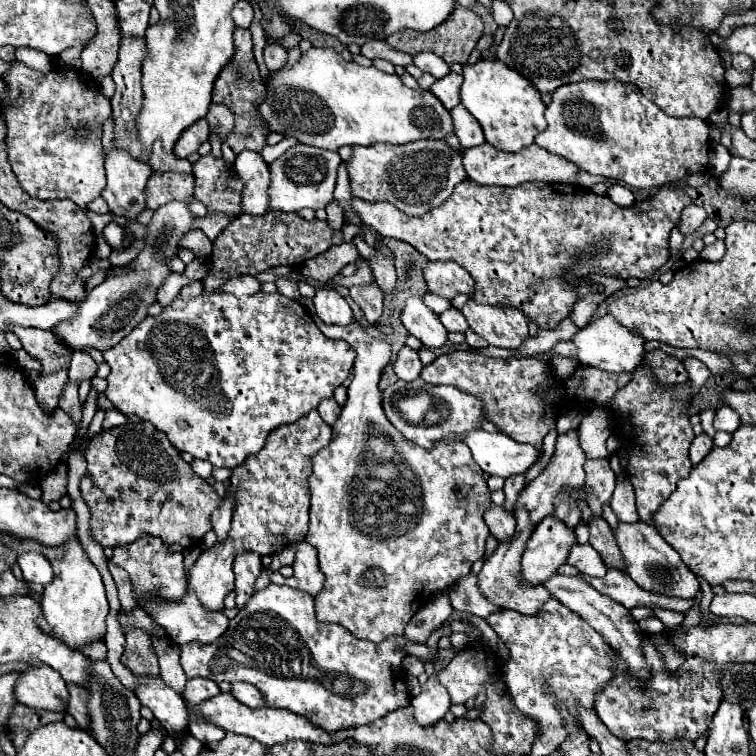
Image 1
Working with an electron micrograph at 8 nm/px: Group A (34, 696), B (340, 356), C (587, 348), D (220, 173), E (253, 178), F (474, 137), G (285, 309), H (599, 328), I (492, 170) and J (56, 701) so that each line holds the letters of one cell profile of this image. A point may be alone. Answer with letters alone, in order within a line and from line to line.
A J
B G
C H
D
E
F
I

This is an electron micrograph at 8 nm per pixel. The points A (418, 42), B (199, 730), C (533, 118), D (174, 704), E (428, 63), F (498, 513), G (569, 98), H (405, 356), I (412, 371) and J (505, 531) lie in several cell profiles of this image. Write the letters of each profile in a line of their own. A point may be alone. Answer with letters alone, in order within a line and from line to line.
A
B
C
D
E
F J
G
H I

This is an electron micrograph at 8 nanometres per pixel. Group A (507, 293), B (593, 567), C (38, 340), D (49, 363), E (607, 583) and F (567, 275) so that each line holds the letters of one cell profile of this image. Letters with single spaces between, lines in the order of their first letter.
A F
B
C D
E

